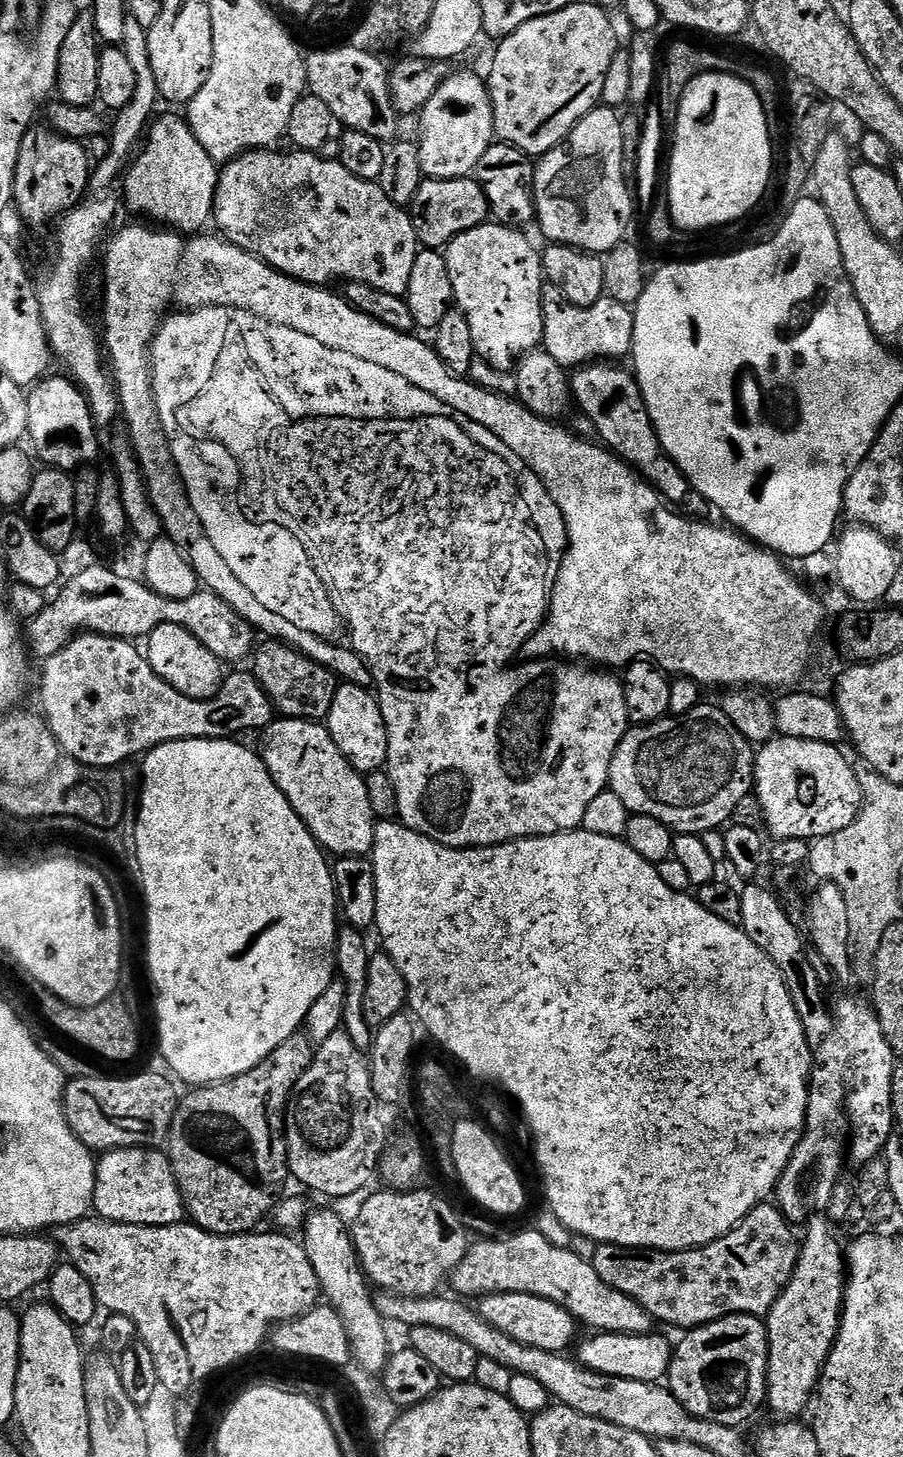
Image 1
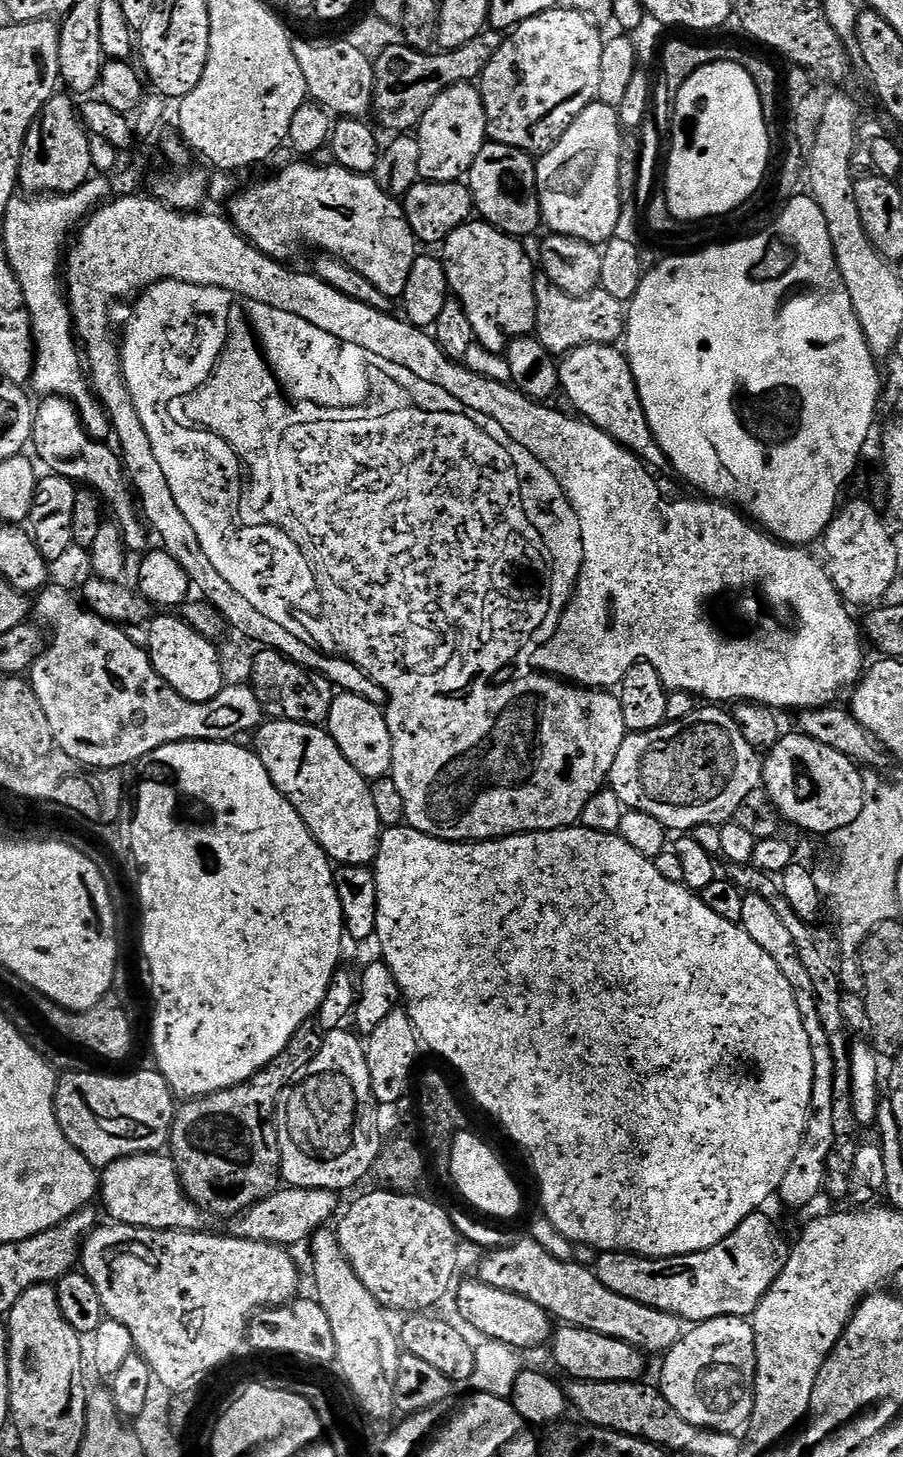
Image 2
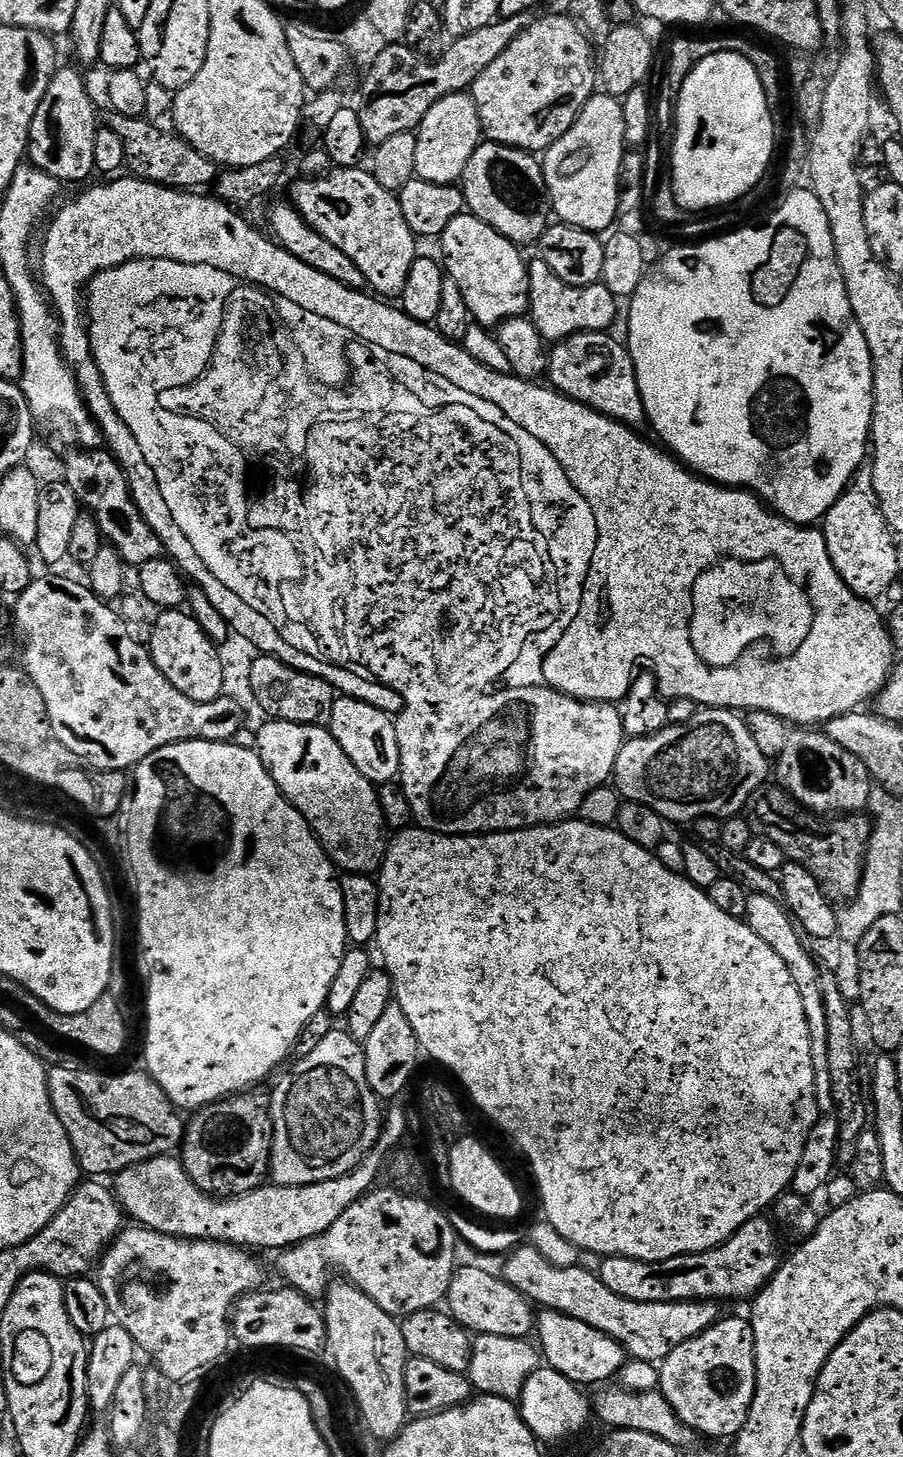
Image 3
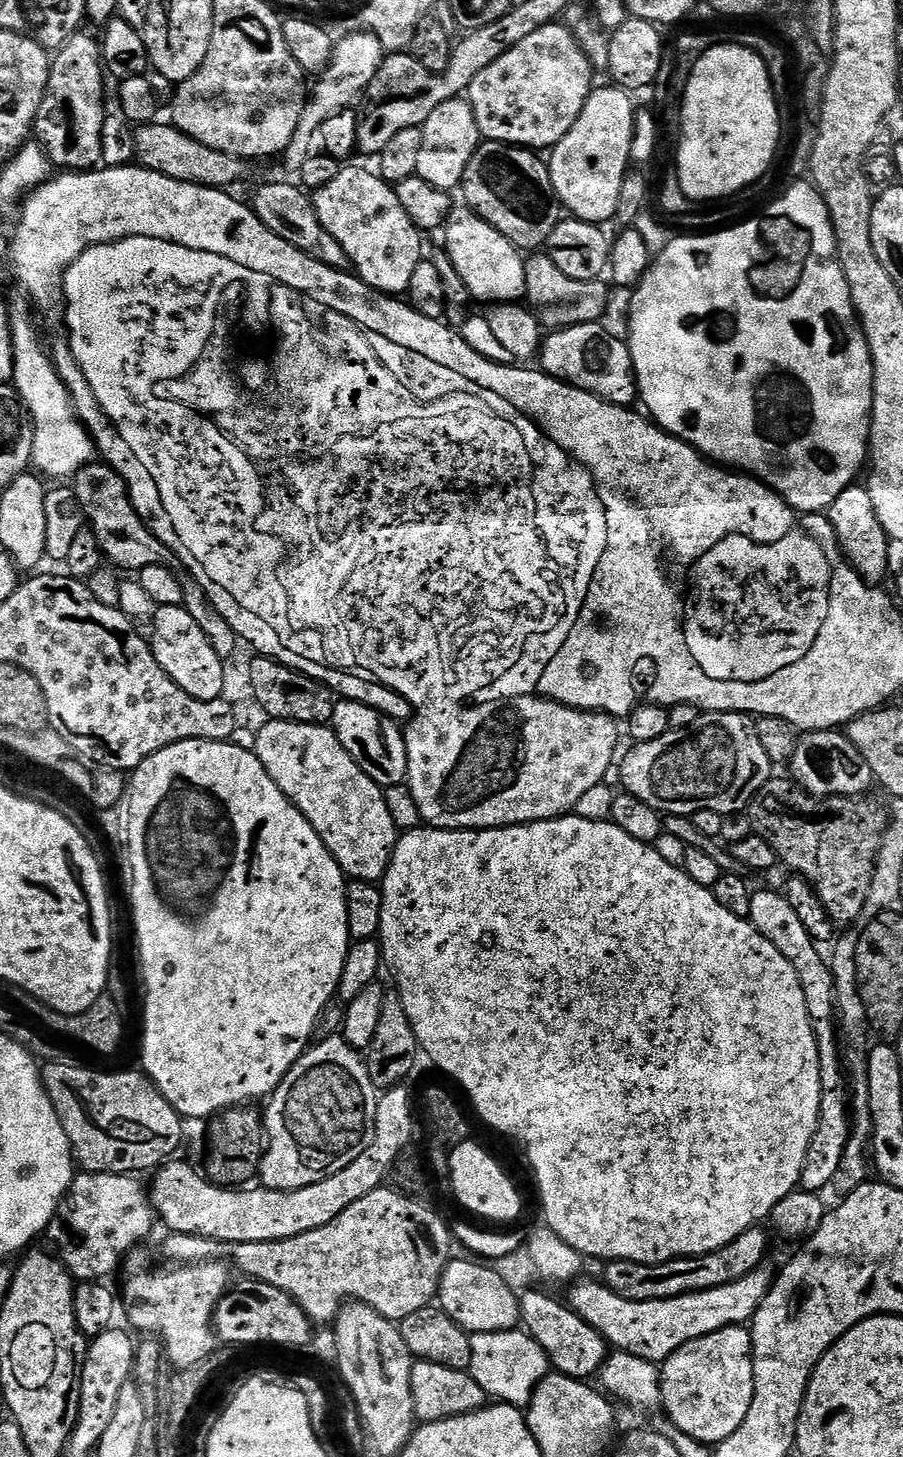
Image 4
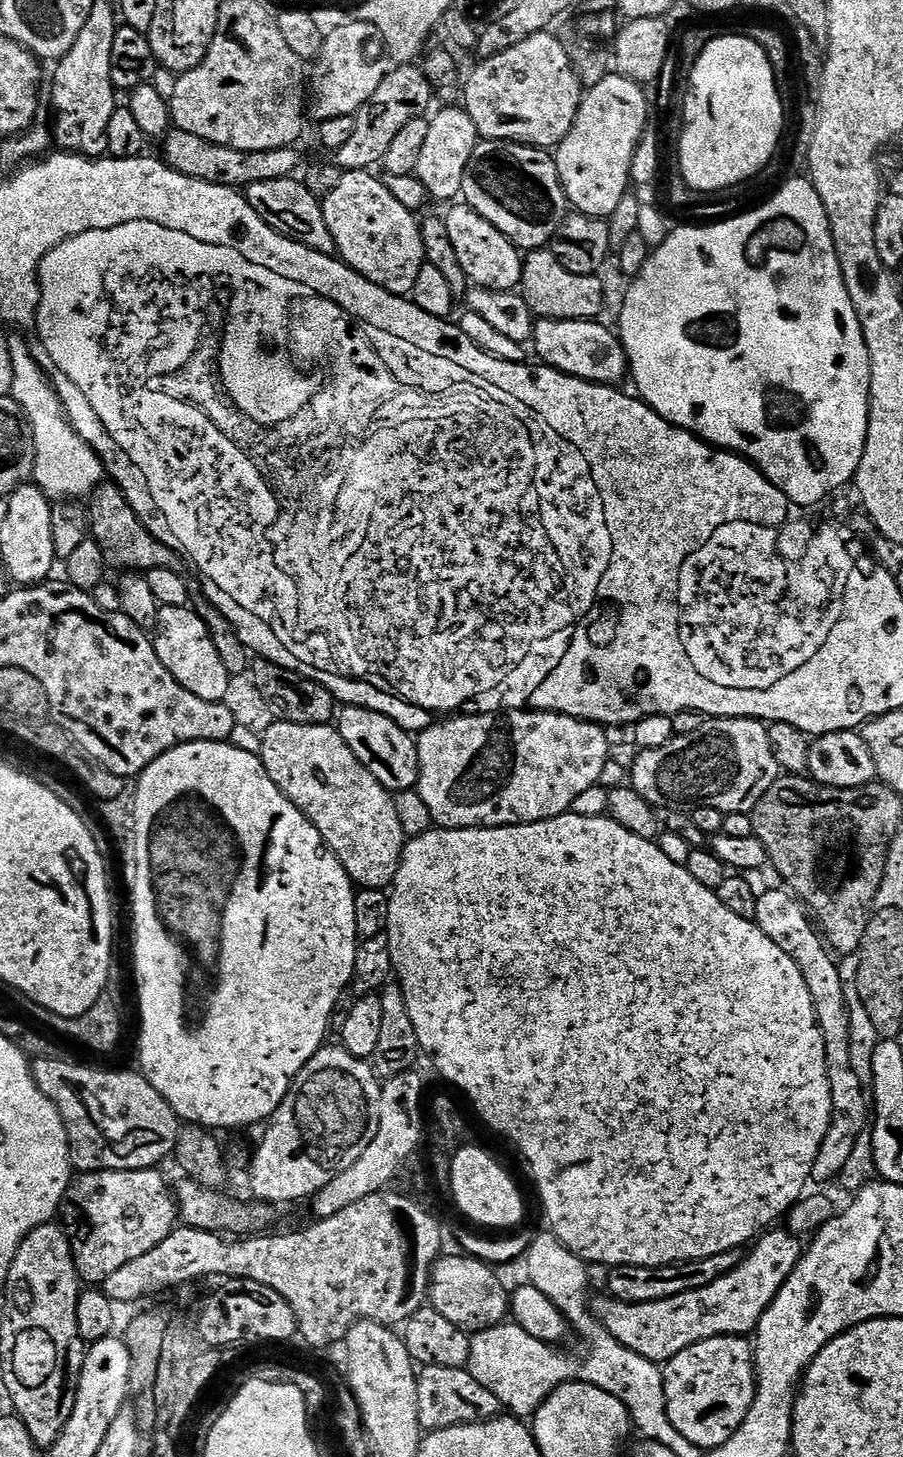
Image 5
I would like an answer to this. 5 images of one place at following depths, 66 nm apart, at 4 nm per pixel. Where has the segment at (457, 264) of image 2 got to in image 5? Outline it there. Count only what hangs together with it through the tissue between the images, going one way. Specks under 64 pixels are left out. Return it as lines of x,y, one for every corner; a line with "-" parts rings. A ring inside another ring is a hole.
456,202
449,208
452,209
444,216
446,230
450,233
450,242
454,242
458,263
462,270
466,270
469,285
503,292
519,289
524,269
521,249
511,244
501,232
494,230
494,226
490,226
490,222
482,218
482,214
478,214
467,204

